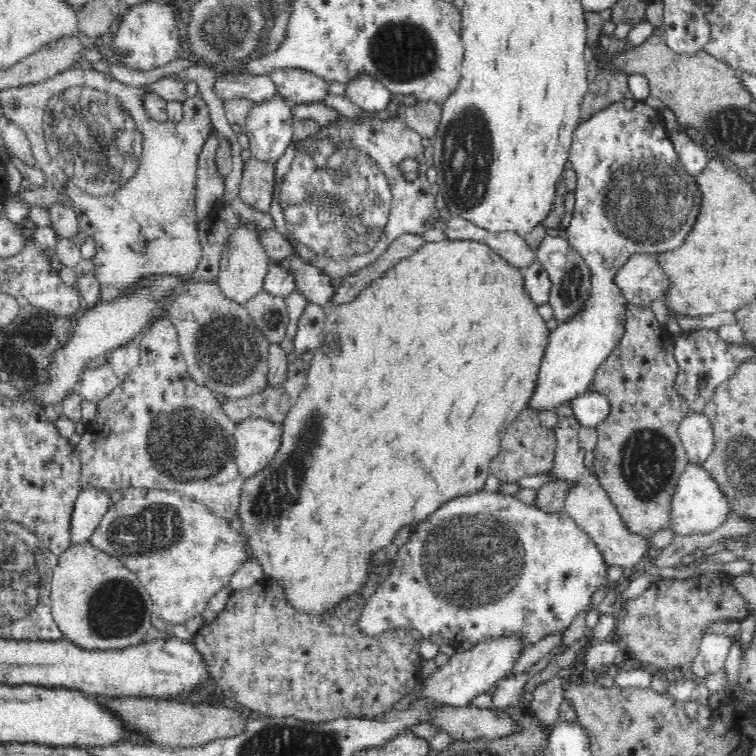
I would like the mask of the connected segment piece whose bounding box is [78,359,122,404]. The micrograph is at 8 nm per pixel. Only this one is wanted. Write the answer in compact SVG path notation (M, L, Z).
M105 359L91 368L84 369L78 390L83 399L97 404L100 398L107 396L121 382L122 379L116 376L108 359Z

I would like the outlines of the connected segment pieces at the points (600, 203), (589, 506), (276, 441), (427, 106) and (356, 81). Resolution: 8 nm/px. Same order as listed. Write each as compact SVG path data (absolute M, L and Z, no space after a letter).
M644 101L630 105L614 103L580 123L573 134L568 160L572 164L572 170L576 172L577 184L572 220L566 230L564 242L572 245L590 267L592 290L585 307L567 323L558 322L558 328L550 334L538 368L534 392L528 400L528 408L534 413L536 410L555 410L564 402L587 391L593 380L594 370L610 356L610 352L623 338L624 304L627 300L622 297L620 289L614 286L614 276L634 252L653 256L656 252L666 252L682 246L695 224L701 200L694 177L686 174L679 166L663 117Z
M574 415L560 419L552 428L554 431L554 458L552 468L546 470L546 474L552 472L554 478L551 482L566 482L568 492L562 502L562 512L566 513L580 530L584 531L592 541L600 554L606 568L618 566L632 571L632 568L642 560L649 552L649 543L646 537L634 535L624 527L624 521L614 508L608 493L602 488L594 474L584 465L585 450L578 440L578 423Z
M246 418L232 431L235 463L245 479L264 470L280 448L282 427L268 419Z
M417 101L404 108L401 117L421 138L431 139L440 122L441 107L432 101Z
M360 72L346 82L346 95L369 113L384 110L390 104L391 93L379 80Z

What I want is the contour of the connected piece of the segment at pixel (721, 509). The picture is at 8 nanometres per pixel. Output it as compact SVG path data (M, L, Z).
M688 462L682 470L678 483L674 488L674 494L670 498L670 522L668 528L676 534L690 536L690 534L708 534L721 526L730 515L730 505L718 485L705 472L702 465Z

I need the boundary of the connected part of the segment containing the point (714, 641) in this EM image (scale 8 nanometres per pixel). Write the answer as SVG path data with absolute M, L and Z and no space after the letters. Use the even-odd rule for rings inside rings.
M706 634L702 637L698 654L693 658L692 674L695 682L705 684L704 678L724 668L724 662L733 639L723 634Z

